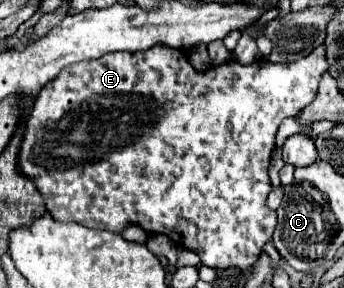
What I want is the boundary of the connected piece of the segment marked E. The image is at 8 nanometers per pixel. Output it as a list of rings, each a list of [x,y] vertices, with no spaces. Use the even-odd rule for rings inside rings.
[[[154,45],[146,51],[136,53],[108,53],[100,59],[90,59],[84,63],[74,63],[64,67],[56,79],[52,79],[48,85],[42,87],[42,91],[36,97],[36,103],[32,107],[30,117],[26,119],[26,131],[18,149],[18,171],[34,181],[38,193],[44,197],[46,211],[52,215],[54,221],[74,221],[90,229],[106,229],[112,233],[122,233],[128,225],[138,225],[146,233],[158,233],[166,235],[176,247],[186,247],[194,251],[202,265],[214,267],[214,269],[226,269],[226,267],[240,267],[248,269],[256,263],[262,245],[270,241],[272,231],[276,227],[276,215],[266,207],[266,197],[270,193],[270,179],[268,179],[268,165],[270,155],[274,151],[274,137],[278,131],[278,125],[300,111],[300,107],[308,105],[316,97],[316,87],[320,83],[322,73],[328,69],[326,61],[326,47],[316,47],[308,57],[294,61],[294,63],[270,63],[266,59],[256,61],[252,65],[240,65],[236,61],[230,61],[220,67],[210,67],[206,73],[194,71],[184,51],[176,51],[172,47]]]

